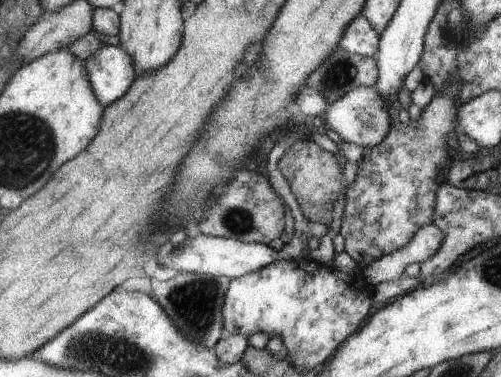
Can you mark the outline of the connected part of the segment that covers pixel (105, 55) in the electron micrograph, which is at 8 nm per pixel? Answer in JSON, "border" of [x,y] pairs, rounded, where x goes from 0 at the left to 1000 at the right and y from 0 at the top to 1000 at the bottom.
{"border":[[[204,117],[182,151],[170,156],[174,199],[180,207],[182,231],[196,249],[204,276],[216,286],[226,271],[240,265],[265,228],[275,204],[275,186],[269,183],[267,154],[253,141],[253,133],[240,119]]]}

